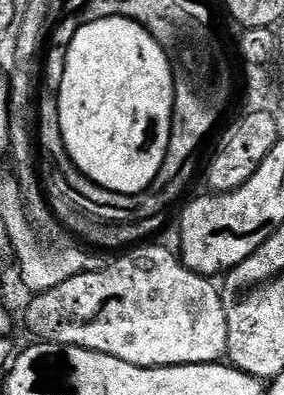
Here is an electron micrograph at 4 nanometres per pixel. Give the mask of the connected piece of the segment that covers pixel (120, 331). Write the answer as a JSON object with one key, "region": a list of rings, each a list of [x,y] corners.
{"region":[[[146,245],[131,248],[123,252],[119,261],[114,261],[98,271],[76,275],[67,282],[60,283],[58,287],[29,298],[30,306],[26,309],[26,325],[35,333],[37,340],[52,345],[75,345],[84,347],[88,351],[96,351],[104,355],[112,355],[116,359],[124,359],[124,363],[132,363],[136,367],[164,367],[165,365],[212,365],[221,362],[226,357],[228,347],[228,319],[224,315],[222,295],[219,286],[211,278],[203,277],[201,273],[193,273],[184,264],[181,256],[162,245]]]}

